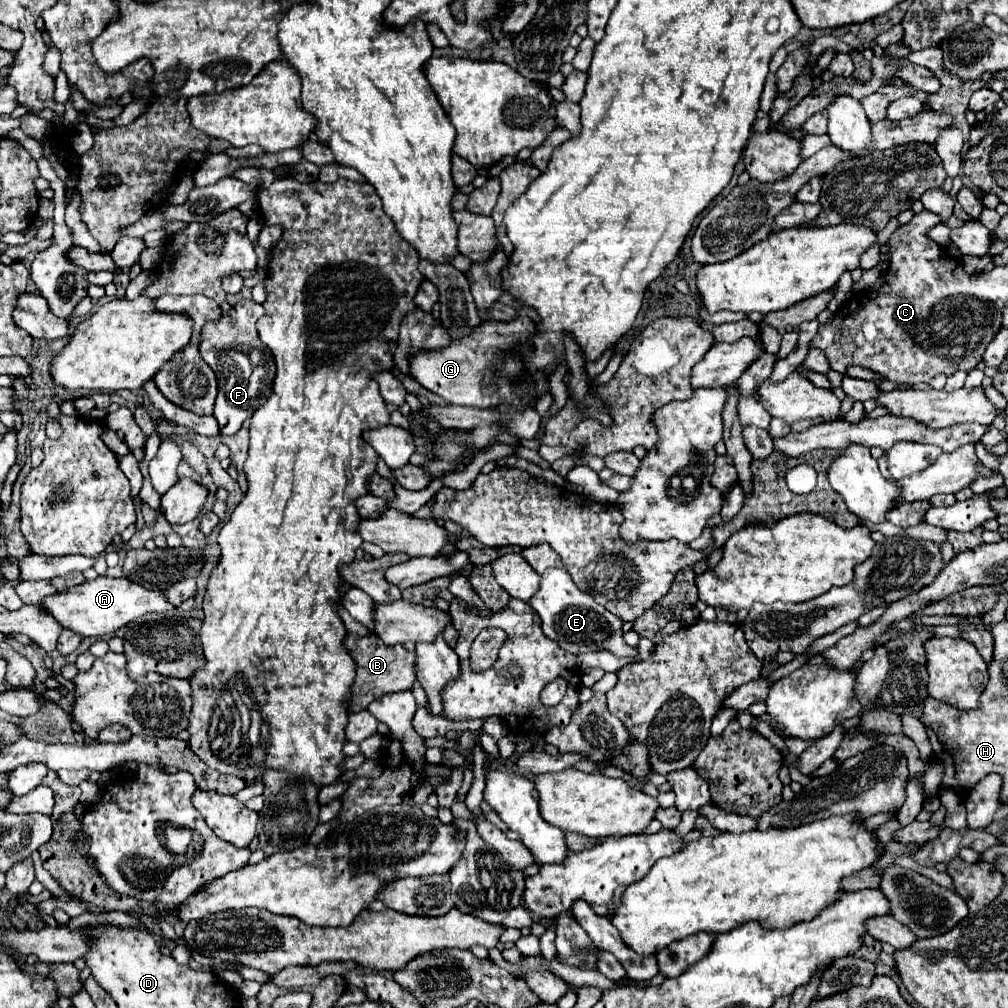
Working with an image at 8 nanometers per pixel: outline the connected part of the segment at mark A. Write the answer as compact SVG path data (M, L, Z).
M96 577L92 581L84 581L76 587L70 587L66 591L54 593L46 599L42 599L40 605L44 611L48 611L64 629L70 629L78 633L80 637L104 637L108 633L114 633L116 629L124 627L126 623L134 621L136 617L144 613L162 613L166 609L172 609L172 605L164 599L160 591L144 589L128 579L112 579L112 577Z

